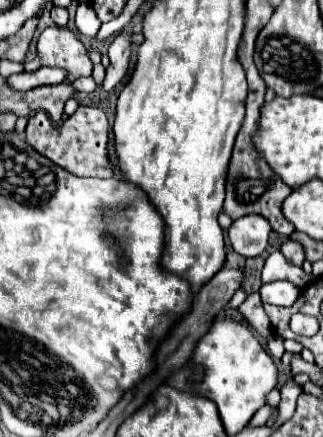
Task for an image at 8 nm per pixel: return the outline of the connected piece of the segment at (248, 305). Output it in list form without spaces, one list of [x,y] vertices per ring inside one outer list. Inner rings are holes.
[[[253,292],[253,294],[249,294],[247,298],[245,298],[245,302],[239,306],[239,312],[243,314],[243,318],[247,320],[247,324],[257,332],[257,334],[261,334],[261,336],[271,336],[271,326],[269,326],[269,318],[267,318],[267,314],[265,314],[265,310],[263,310],[263,306],[261,306],[261,298],[259,298],[259,294],[257,292]]]

